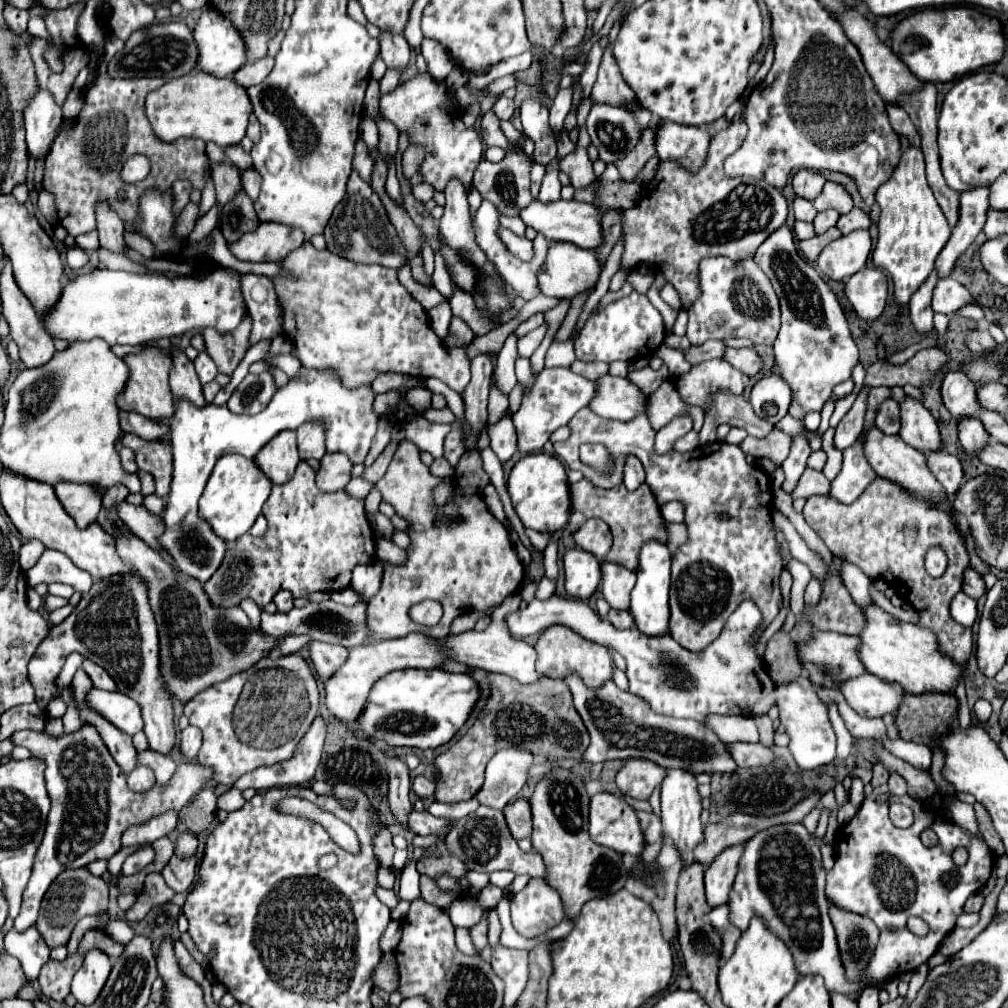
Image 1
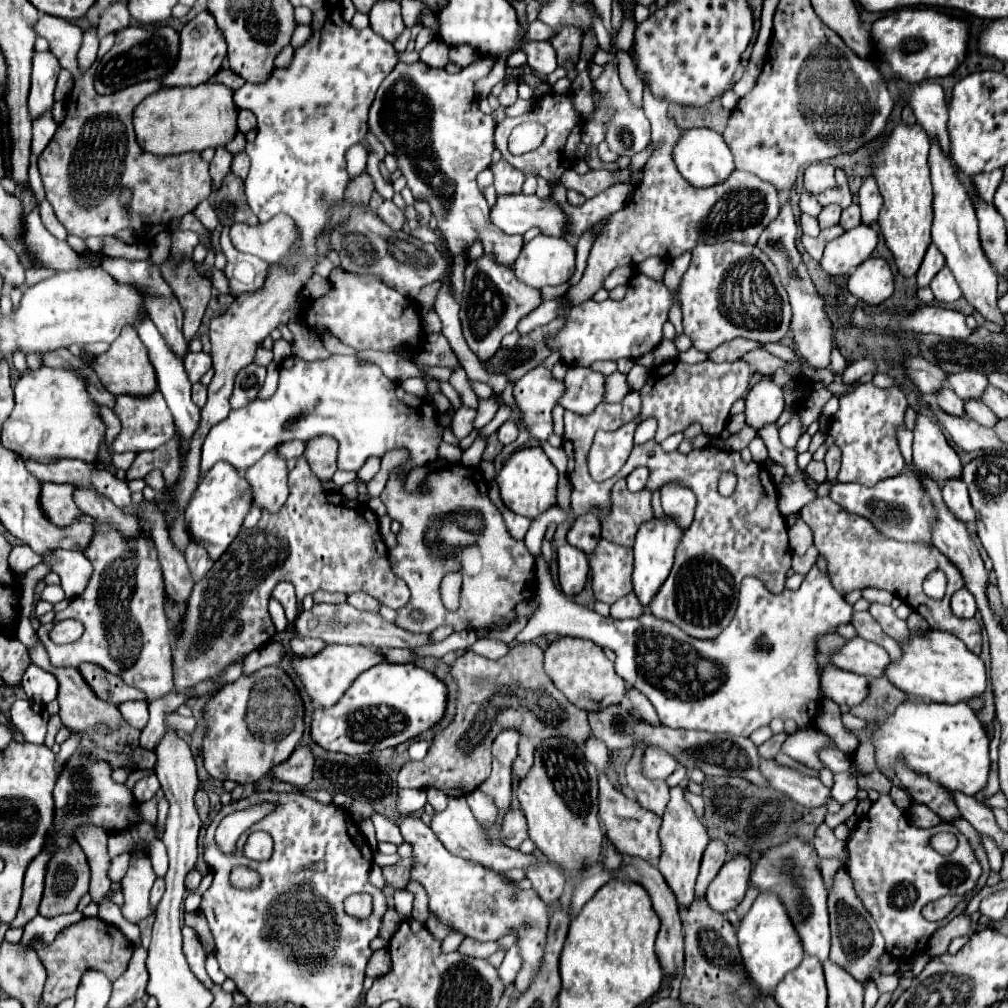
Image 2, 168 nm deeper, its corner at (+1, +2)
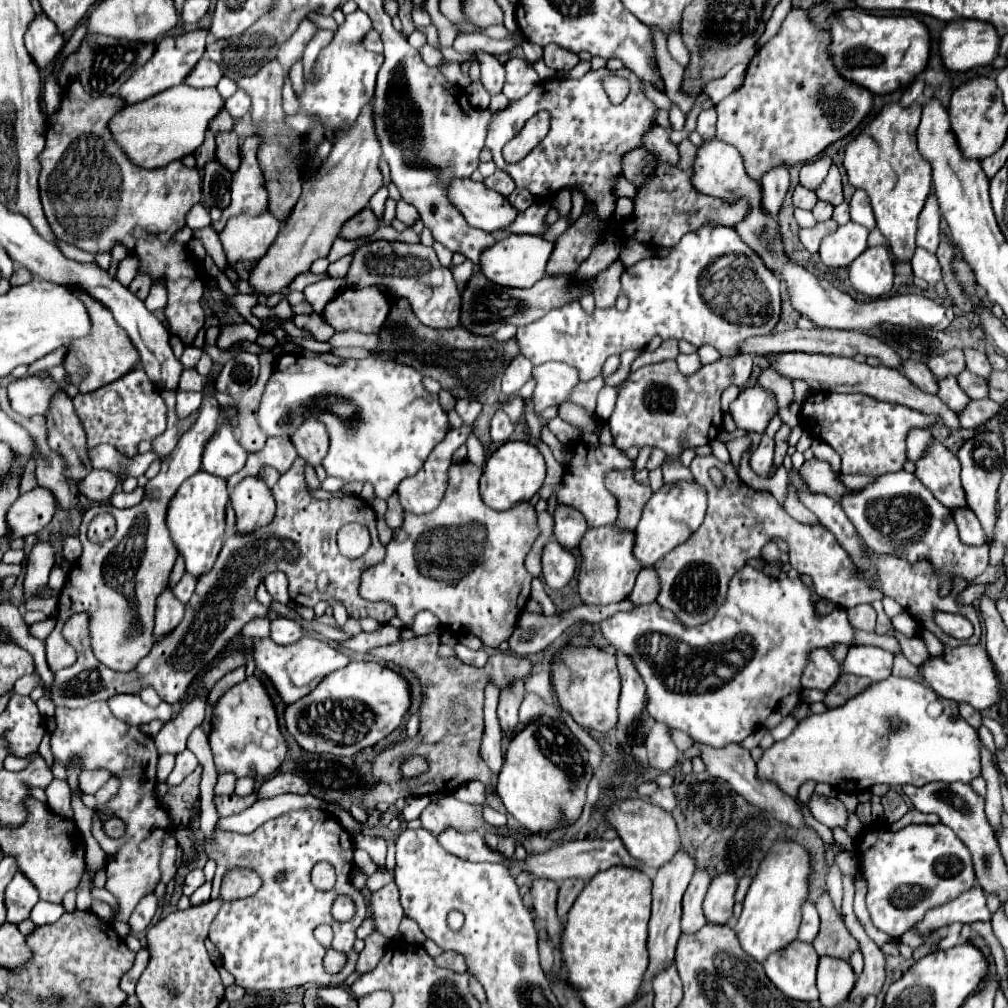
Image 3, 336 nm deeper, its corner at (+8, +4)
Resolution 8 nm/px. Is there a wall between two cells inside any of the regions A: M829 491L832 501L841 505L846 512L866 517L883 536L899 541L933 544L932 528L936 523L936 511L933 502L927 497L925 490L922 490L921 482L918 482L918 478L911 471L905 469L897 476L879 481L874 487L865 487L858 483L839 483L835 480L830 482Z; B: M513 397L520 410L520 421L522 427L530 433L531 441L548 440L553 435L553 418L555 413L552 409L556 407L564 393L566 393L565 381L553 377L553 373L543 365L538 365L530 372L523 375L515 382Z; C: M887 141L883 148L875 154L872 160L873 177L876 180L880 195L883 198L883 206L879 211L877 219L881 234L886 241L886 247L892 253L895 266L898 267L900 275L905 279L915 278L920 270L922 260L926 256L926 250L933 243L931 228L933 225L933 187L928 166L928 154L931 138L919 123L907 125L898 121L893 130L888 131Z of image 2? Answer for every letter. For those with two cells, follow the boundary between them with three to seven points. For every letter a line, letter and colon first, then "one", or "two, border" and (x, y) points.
A: one
B: one
C: one

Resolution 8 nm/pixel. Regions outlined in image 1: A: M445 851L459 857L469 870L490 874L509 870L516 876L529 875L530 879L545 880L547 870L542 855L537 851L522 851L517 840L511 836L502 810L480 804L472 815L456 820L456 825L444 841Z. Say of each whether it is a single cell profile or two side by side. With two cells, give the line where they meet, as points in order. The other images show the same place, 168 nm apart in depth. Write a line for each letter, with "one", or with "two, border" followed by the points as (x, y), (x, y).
A: one

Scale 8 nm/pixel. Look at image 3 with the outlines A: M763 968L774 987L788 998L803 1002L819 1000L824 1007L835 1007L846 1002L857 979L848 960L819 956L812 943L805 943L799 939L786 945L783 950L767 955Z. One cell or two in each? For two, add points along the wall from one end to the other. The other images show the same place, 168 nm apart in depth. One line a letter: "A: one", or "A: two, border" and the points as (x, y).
A: two, border (820, 956), (816, 963), (815, 974), (818, 999)

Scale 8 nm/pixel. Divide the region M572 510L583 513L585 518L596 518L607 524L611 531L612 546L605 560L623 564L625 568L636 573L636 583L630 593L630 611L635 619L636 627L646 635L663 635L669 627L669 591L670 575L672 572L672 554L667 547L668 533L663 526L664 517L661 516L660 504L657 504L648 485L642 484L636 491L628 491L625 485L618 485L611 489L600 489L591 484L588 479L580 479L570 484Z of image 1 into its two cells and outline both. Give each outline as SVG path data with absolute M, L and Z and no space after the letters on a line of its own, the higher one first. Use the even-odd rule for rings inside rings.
M583 478L570 484L570 497L572 510L583 513L585 518L605 522L611 531L612 546L605 560L623 564L625 568L635 572L640 549L647 540L659 539L662 543L667 543L668 533L663 526L664 517L661 516L660 504L657 504L646 484L640 485L636 491L628 491L624 484L604 490Z
M659 539L647 540L640 549L636 583L630 593L630 611L636 627L646 635L663 635L669 627L669 591L672 572L672 554Z

